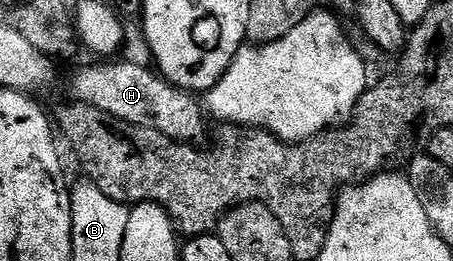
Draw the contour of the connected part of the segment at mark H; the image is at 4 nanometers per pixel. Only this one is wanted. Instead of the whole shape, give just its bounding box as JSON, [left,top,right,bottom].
[71,59,207,143]

